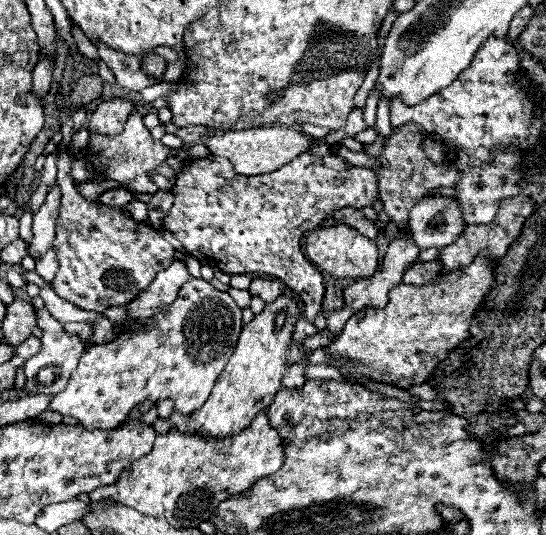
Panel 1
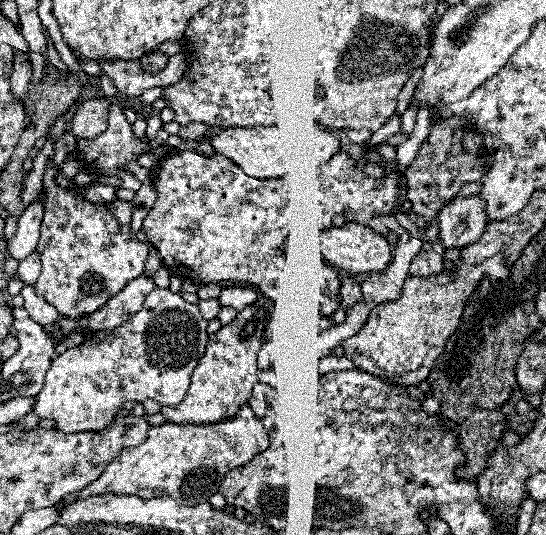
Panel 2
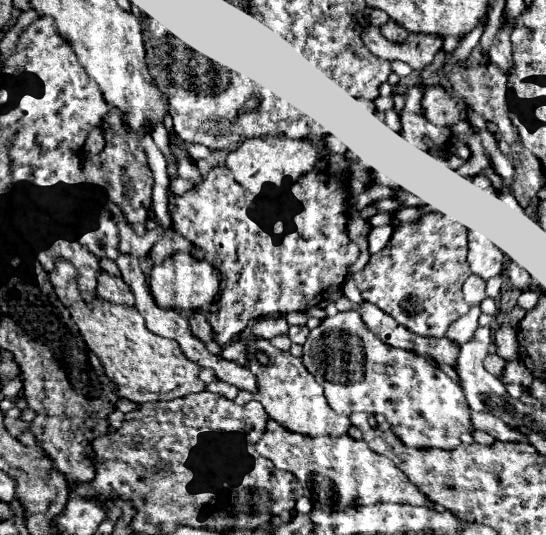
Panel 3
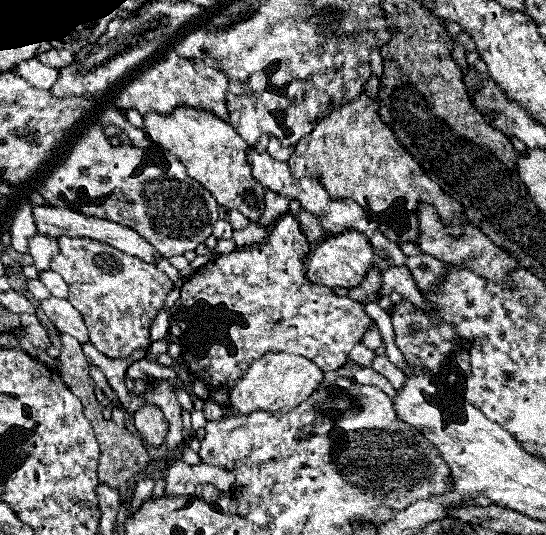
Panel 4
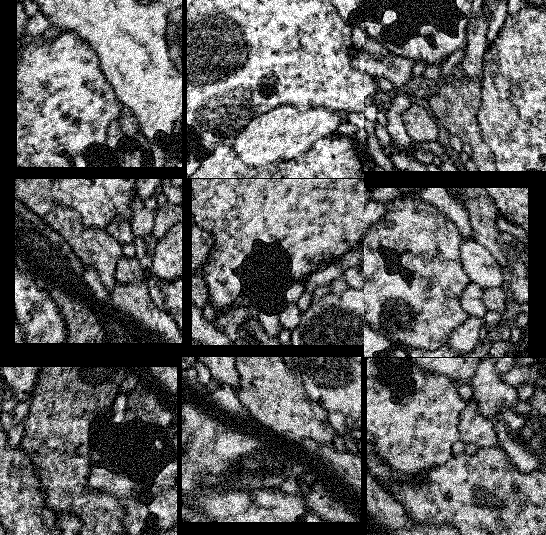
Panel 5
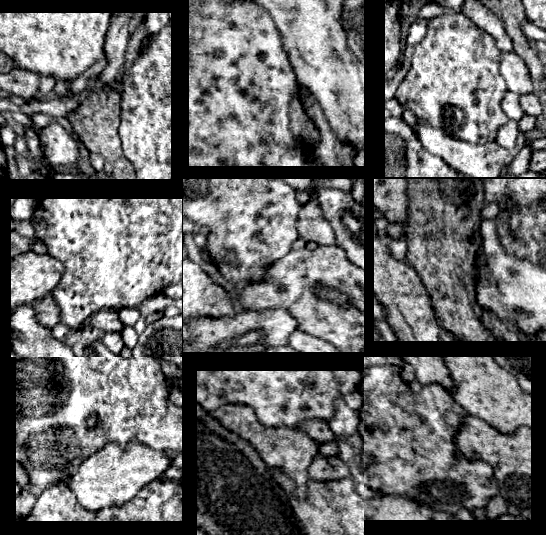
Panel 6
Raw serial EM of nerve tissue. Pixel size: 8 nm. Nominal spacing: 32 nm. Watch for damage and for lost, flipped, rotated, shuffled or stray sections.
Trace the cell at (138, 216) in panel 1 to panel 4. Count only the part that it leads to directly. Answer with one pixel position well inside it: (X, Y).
(158, 329)

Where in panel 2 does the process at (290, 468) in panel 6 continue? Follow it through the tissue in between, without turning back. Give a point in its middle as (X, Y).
(508, 238)

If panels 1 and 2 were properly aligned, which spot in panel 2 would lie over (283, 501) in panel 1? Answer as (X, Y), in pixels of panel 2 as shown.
(274, 478)

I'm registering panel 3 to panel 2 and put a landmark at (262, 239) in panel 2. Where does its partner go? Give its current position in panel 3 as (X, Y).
(248, 273)

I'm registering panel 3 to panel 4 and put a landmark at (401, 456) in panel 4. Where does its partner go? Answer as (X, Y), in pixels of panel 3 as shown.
(173, 61)

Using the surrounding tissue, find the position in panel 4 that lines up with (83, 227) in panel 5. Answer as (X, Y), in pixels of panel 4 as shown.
(468, 257)

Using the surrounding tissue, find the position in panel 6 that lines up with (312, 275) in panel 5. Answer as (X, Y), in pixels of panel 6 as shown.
(146, 303)

